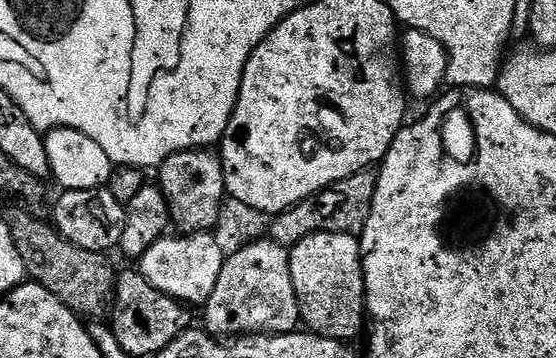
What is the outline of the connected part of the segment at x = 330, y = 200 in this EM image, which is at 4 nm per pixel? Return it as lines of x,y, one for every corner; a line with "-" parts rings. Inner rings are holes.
375,169
363,170
346,180
338,180
334,184
330,184
325,190
313,194
311,198
302,200
289,210
283,210
281,214
275,215
271,219
270,237
272,241
291,248
297,246
306,236
318,232
346,232
360,235
370,216
370,208
374,204
376,176

